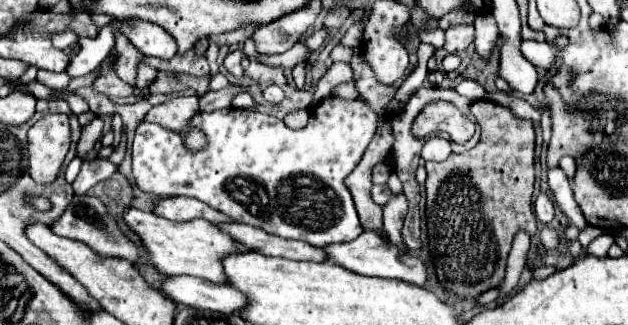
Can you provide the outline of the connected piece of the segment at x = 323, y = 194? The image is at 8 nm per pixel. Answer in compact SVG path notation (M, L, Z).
M337 97L323 99L309 117L309 123L293 131L281 119L257 113L251 109L235 109L225 107L219 111L203 113L199 111L191 125L199 127L207 135L207 147L199 153L191 153L185 149L179 133L165 129L155 123L141 123L135 131L133 139L133 177L137 187L143 193L173 197L185 195L195 197L209 207L225 213L237 223L247 223L253 227L261 227L267 233L299 239L315 247L323 247L329 243L347 243L363 233L353 197L345 187L345 177L355 169L361 161L371 137L377 131L379 115L371 111L363 101L343 101Z

